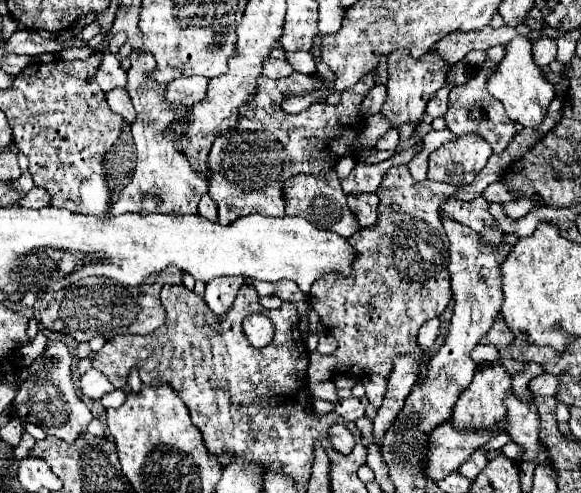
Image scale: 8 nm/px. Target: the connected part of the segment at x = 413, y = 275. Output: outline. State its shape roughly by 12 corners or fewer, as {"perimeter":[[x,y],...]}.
{"perimeter":[[563,113],[525,127],[465,187],[383,175],[351,275],[309,303],[337,339],[307,383],[391,373],[451,301],[443,199],[470,201]]}

